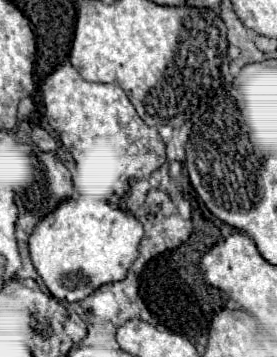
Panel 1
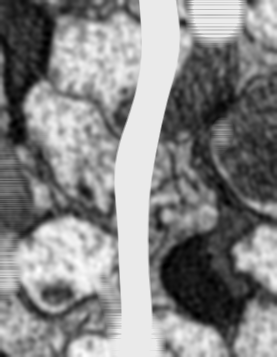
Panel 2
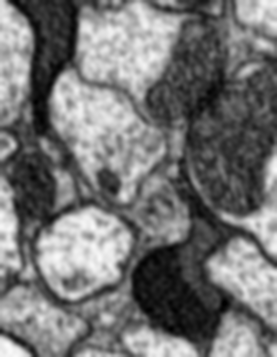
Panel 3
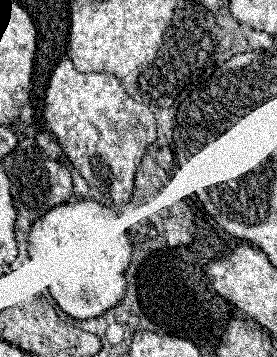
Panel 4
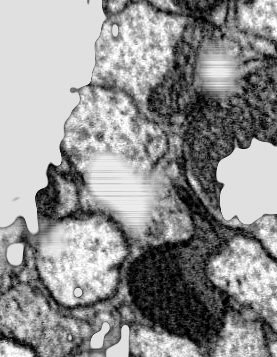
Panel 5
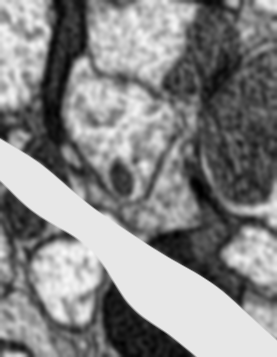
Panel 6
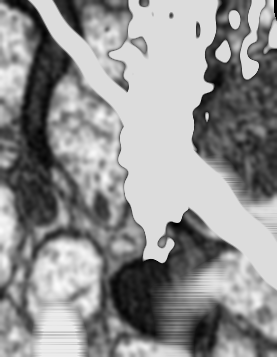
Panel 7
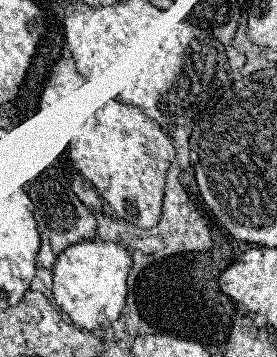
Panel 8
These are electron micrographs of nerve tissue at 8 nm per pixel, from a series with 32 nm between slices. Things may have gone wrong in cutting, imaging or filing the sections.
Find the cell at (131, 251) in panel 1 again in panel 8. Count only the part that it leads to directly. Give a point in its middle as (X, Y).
(92, 276)

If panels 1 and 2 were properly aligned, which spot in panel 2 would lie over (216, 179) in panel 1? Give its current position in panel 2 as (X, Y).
(242, 166)

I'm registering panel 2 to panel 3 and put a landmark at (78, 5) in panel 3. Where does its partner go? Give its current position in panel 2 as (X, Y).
(52, 18)

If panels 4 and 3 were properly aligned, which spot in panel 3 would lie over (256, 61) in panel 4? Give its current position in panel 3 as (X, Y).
(261, 69)

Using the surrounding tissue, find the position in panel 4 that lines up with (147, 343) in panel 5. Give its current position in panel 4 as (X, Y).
(151, 349)

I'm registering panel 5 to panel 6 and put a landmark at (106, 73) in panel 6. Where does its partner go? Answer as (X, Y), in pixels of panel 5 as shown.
(97, 84)

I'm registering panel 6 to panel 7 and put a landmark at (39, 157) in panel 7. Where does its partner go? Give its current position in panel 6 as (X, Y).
(54, 139)

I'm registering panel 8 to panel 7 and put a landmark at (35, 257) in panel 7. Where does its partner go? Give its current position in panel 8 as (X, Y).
(56, 260)

